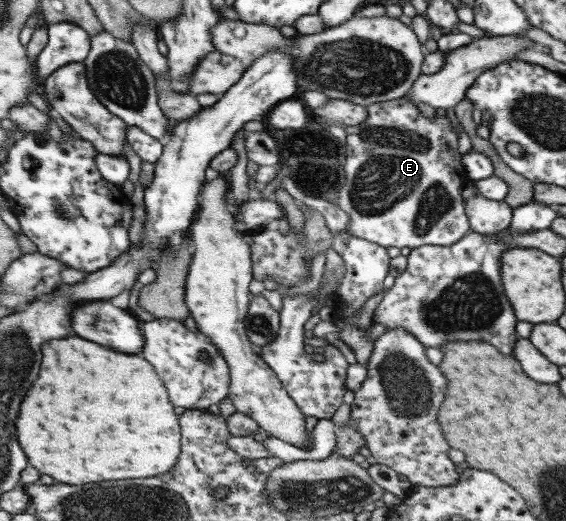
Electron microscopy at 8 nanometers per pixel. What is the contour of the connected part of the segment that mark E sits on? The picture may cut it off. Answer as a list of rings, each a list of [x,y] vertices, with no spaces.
[[[403,97],[367,105],[365,110],[366,119],[363,122],[353,126],[342,127],[346,132],[343,163],[344,183],[338,190],[338,198],[335,200],[335,203],[349,217],[345,232],[351,236],[382,246],[384,249],[387,247],[403,248],[403,246],[412,249],[423,245],[449,246],[457,242],[467,232],[469,224],[465,215],[464,200],[461,198],[462,186],[466,181],[466,176],[461,165],[461,156],[457,151],[458,136],[456,135],[452,121],[446,115],[435,115],[433,118],[425,118],[419,113],[414,104],[411,104]]]

